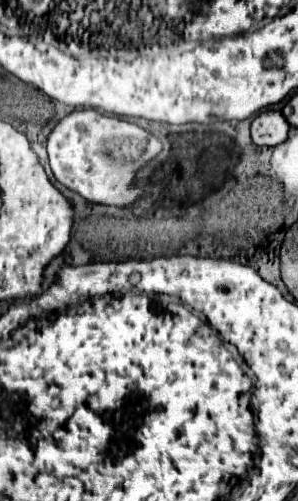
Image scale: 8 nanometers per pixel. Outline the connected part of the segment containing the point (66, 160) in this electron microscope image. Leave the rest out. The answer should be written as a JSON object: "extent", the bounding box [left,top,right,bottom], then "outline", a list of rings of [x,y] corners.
{"extent":[47,109,159,207],"outline":[[[77,109],[65,115],[47,137],[47,153],[55,179],[87,201],[115,207],[129,205],[143,193],[141,189],[133,189],[131,181],[137,169],[157,155],[159,149],[159,141],[145,129],[95,109]]]}

